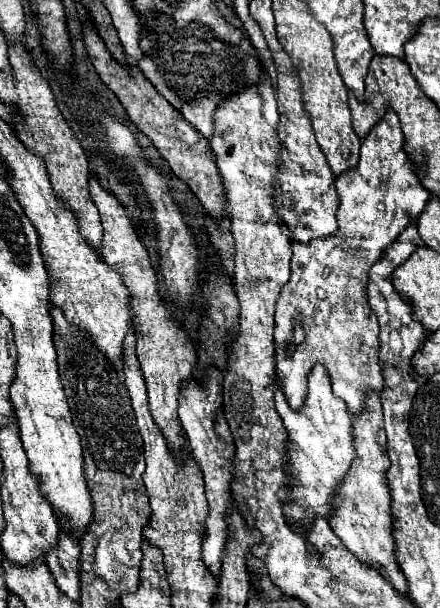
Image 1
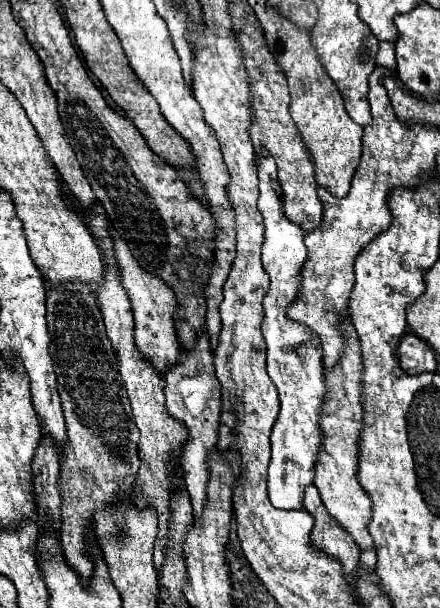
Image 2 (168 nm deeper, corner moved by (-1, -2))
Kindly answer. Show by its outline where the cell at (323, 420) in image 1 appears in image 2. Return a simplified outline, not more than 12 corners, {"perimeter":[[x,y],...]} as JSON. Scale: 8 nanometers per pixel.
{"perimeter":[[269,152],[255,160],[267,372],[281,412],[269,498],[301,510],[327,394],[311,328],[287,318],[307,258]]}

